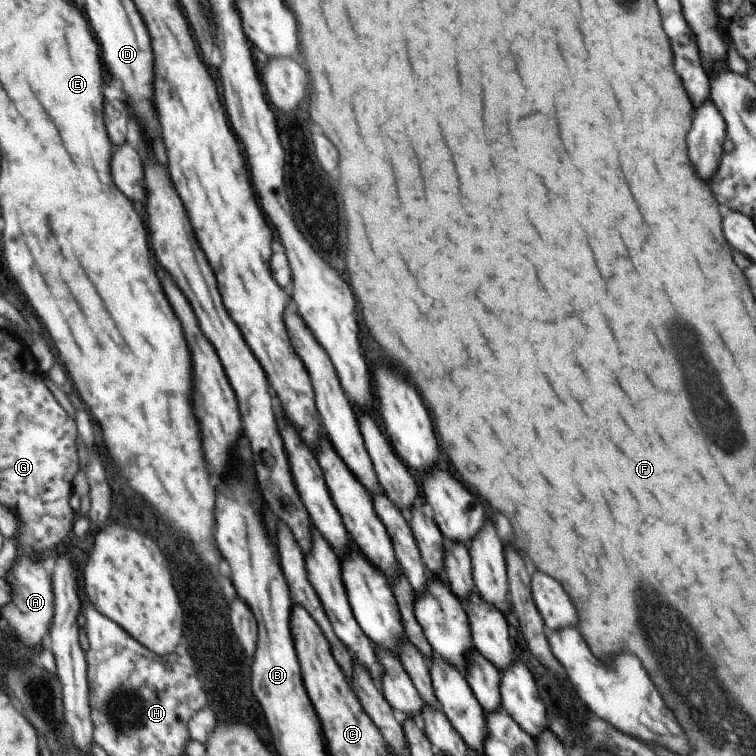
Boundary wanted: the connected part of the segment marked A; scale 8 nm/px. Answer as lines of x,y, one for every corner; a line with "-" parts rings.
33,554
19,556
15,559
11,570
5,579
11,585
11,602
3,608
3,616
11,624
13,632
19,636
21,642
27,647
39,646
41,640
52,632
54,619
56,618
56,592
54,580
43,566
44,556
34,557

